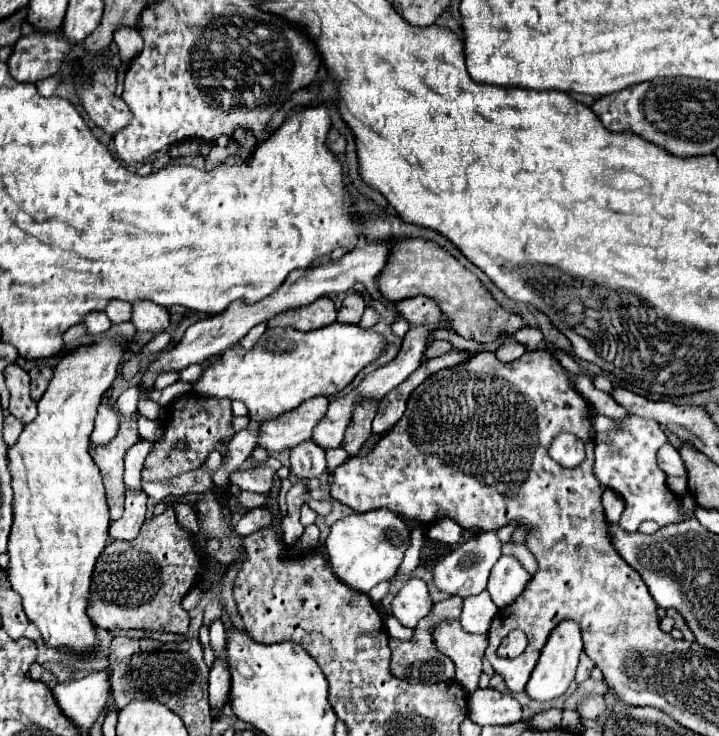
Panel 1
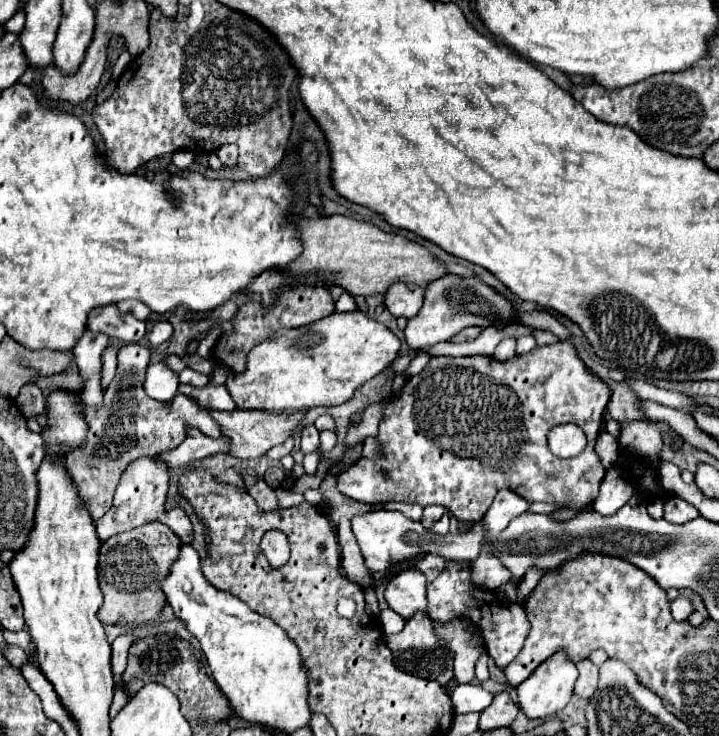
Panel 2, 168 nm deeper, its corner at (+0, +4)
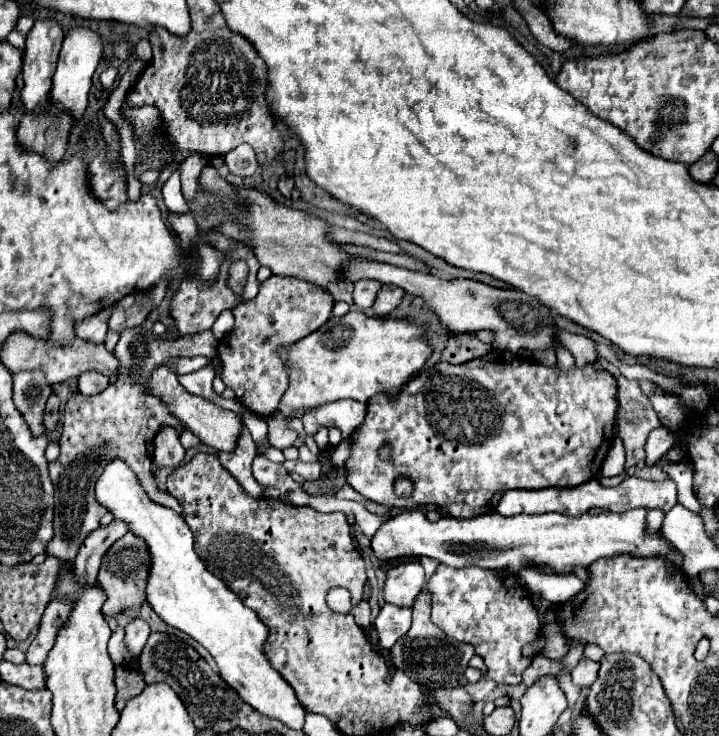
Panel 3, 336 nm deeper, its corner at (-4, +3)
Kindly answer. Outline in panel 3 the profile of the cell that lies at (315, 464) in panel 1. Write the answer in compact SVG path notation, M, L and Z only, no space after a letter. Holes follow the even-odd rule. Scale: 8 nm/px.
M348 399L316 407L316 411L308 411L302 421L308 435L314 435L320 427L338 427L348 439L356 429L356 425L364 421L364 415L366 415L366 405Z

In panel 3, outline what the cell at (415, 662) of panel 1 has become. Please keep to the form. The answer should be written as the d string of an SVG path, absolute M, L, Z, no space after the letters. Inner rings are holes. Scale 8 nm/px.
M424 589L414 599L414 617L410 631L396 641L396 645L390 651L392 663L396 669L404 671L412 681L416 681L426 691L436 691L444 687L456 687L460 683L460 677L464 675L470 657L474 655L474 649L468 643L460 643L444 635L432 621L430 621L430 595Z

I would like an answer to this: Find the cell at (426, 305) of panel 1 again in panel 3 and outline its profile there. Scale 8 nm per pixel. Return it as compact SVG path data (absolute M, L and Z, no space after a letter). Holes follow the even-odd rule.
M382 285L380 287L380 295L376 295L376 303L372 305L374 313L378 317L386 317L394 307L400 305L404 291L396 285Z

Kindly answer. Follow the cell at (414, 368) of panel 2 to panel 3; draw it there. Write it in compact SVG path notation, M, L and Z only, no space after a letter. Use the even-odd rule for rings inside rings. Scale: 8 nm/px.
M460 333L448 341L448 347L442 353L442 359L450 361L450 363L464 363L464 361L470 361L474 357L486 355L490 351L492 351L492 345L482 343L476 337L476 333Z

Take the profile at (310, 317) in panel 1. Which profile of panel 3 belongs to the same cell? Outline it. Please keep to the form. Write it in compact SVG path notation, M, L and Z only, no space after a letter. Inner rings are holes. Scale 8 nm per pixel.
M272 275L264 283L260 283L260 291L252 301L244 301L232 311L234 317L236 317L234 331L224 335L224 339L218 341L218 355L220 355L222 365L220 377L226 387L235 392L236 398L242 401L241 404L244 407L252 413L260 415L260 417L270 417L276 411L284 391L288 389L288 381L290 381L288 367L280 359L278 349L288 347L288 345L296 343L298 339L304 339L306 335L310 335L312 331L320 329L330 319L332 305L334 305L334 299L324 287L314 285L314 283L306 283L306 281L296 279L296 277L276 277L276 275Z

